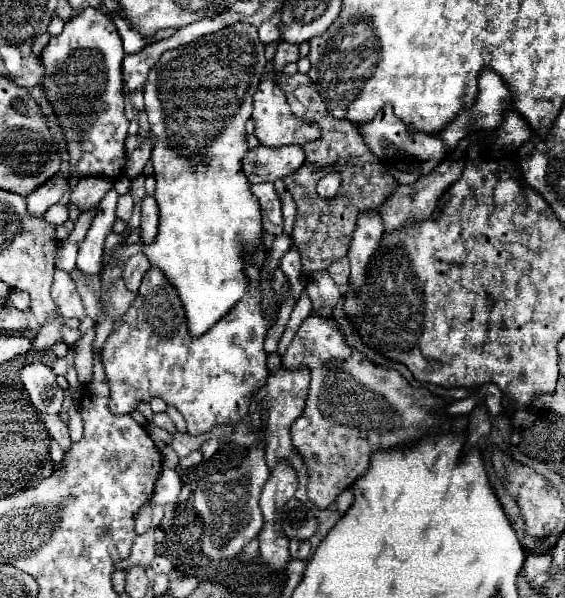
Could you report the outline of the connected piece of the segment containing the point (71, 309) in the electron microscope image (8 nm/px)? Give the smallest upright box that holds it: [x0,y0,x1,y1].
[52,268,84,318]

